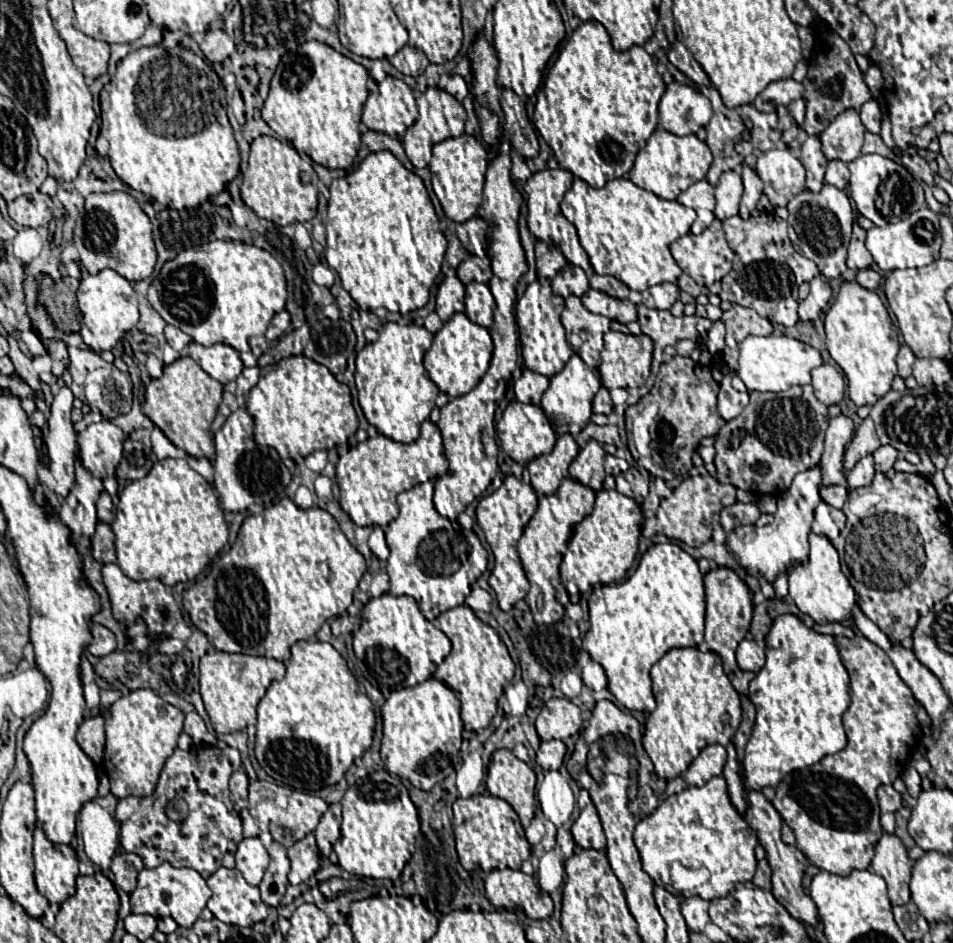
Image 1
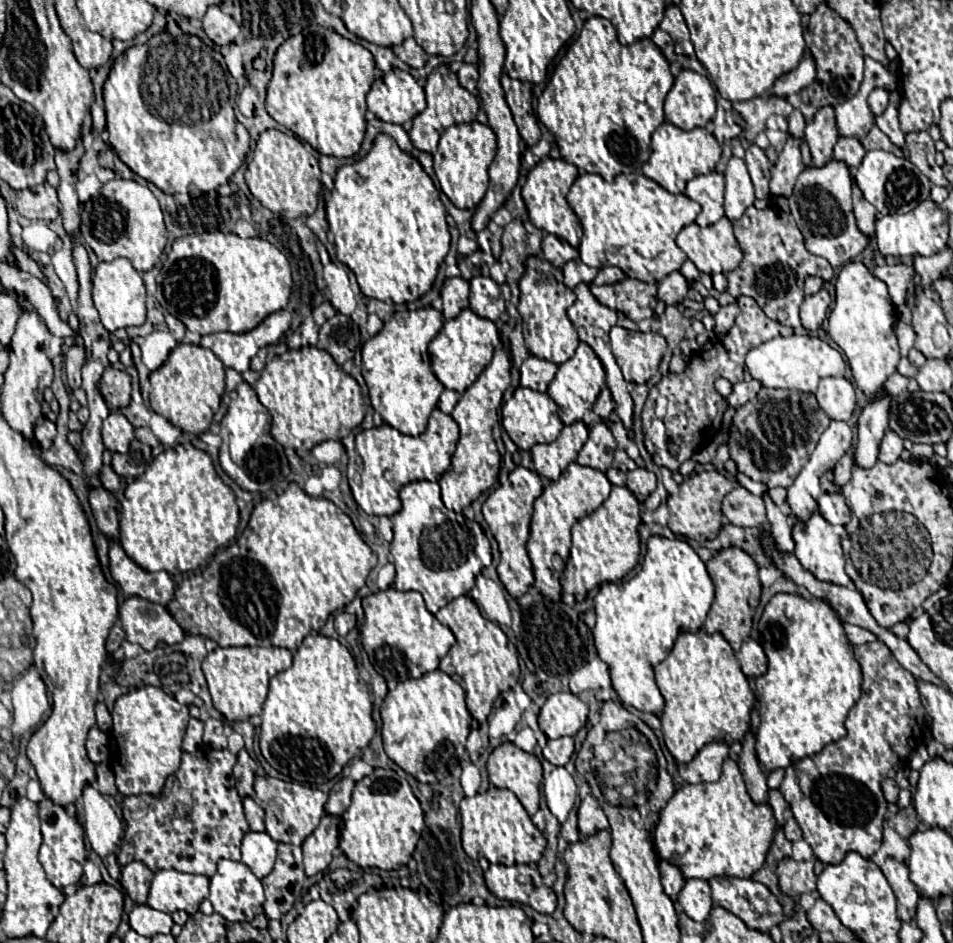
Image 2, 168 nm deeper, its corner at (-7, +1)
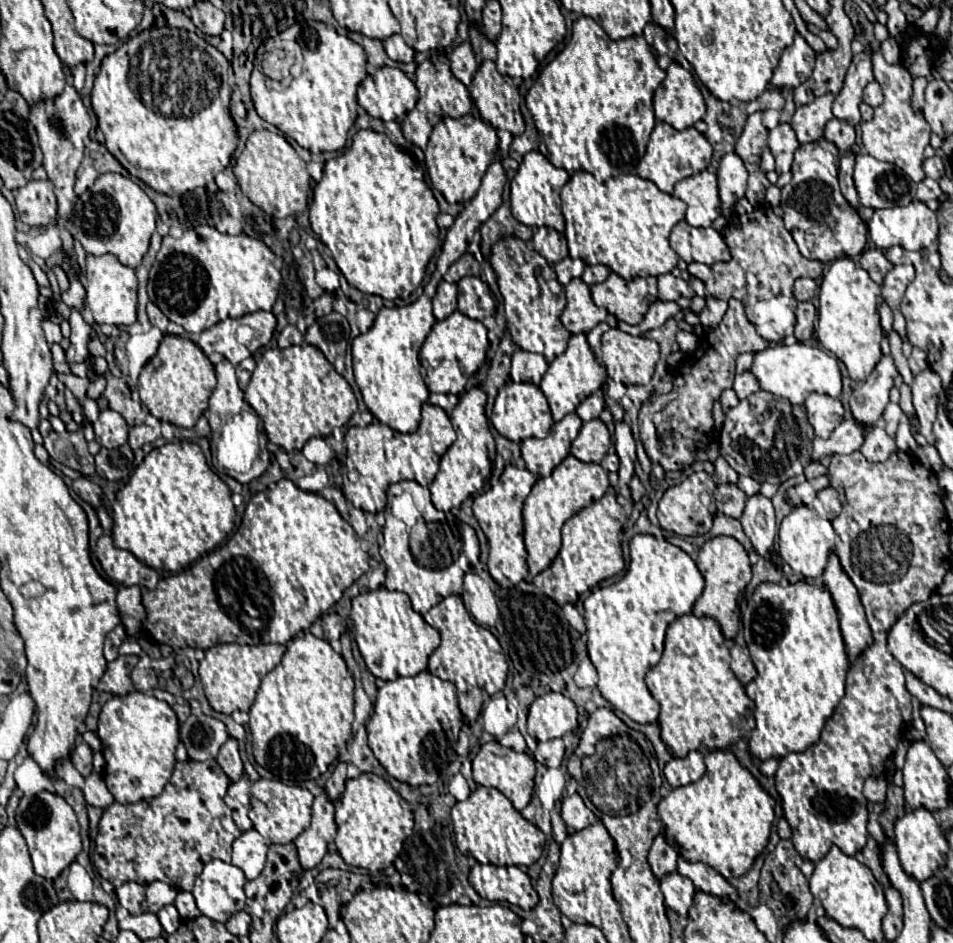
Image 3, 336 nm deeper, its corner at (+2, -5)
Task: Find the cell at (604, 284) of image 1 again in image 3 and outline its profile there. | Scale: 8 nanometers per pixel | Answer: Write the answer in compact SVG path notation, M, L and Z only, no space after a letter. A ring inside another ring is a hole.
M597 264L597 266L585 266L585 272L583 272L581 280L583 280L585 284L593 286L593 284L605 282L605 280L607 280L607 276L609 276L609 268L607 268L607 266Z

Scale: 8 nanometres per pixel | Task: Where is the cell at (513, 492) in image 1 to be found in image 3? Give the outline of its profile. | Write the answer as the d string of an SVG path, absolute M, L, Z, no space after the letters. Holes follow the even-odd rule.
M507 466L499 478L499 484L489 488L487 492L475 496L473 500L473 514L485 532L489 540L489 560L487 568L493 580L505 588L511 588L519 584L521 580L529 578L529 568L527 568L527 550L523 542L523 518L521 518L521 508L535 484L537 476L531 474L529 470L521 470L517 466Z

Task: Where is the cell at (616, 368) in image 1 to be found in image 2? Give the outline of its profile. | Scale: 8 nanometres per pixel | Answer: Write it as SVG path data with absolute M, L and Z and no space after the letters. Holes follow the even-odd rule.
M614 326L610 330L610 348L622 368L624 380L646 384L658 372L666 340L656 332L630 332Z

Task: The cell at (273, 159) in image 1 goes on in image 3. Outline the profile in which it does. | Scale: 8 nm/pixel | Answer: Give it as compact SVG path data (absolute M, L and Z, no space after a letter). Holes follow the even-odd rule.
M269 130L253 132L247 138L245 150L237 158L233 172L243 194L269 216L275 218L297 216L307 208L311 176L307 174L305 162L297 156L293 146L281 134L273 134Z

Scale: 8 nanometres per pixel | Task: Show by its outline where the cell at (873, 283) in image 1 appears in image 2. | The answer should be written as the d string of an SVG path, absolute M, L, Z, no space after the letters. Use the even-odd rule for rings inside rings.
M894 264L894 266L876 266L872 274L882 280L888 286L890 298L896 306L906 302L906 290L910 286L910 278L914 274L912 266L906 264Z

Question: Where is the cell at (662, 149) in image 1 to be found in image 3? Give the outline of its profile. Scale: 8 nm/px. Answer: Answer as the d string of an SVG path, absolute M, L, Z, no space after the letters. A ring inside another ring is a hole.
M657 122L655 130L651 132L651 140L647 144L647 152L637 166L637 174L645 180L655 182L659 190L673 194L675 182L679 182L687 176L693 176L709 166L711 154L713 154L713 146L693 126L685 128L685 130L673 130L673 126L669 126L665 122Z

